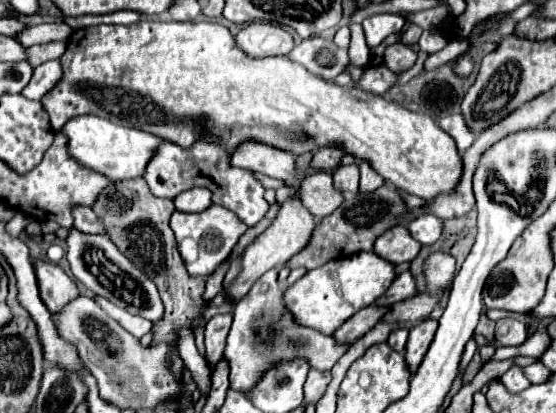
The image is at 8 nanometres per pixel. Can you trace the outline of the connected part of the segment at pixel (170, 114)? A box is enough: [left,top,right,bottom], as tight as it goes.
[41,21,463,199]

